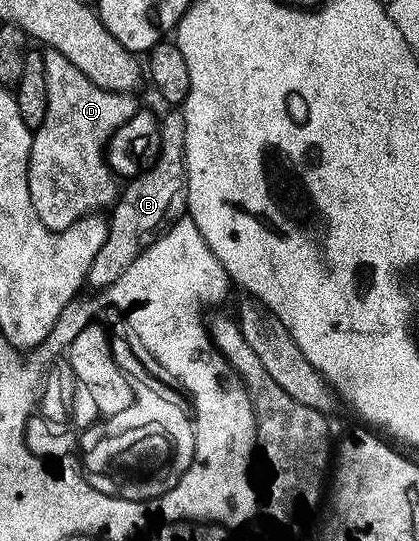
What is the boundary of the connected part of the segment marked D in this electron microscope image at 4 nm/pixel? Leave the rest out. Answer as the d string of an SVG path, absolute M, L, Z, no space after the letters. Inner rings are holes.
M45 49L43 56L46 64L46 120L42 120L32 136L28 187L30 204L38 220L42 220L47 230L59 232L73 226L82 216L80 182L88 186L103 184L104 151L110 136L136 114L138 103L132 94L98 88L98 84L82 76L62 52Z

